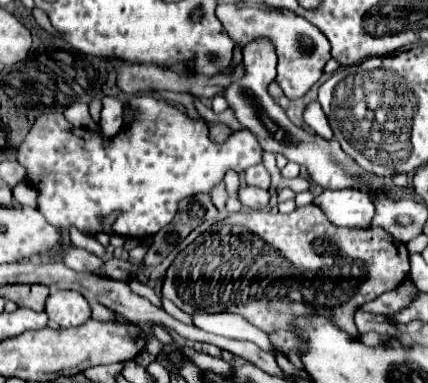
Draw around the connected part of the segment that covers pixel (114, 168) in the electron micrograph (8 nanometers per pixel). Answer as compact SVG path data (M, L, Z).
M134 95L128 101L132 121L124 125L116 135L106 137L98 131L86 127L74 127L68 123L64 113L42 113L36 117L30 133L16 151L16 161L26 169L24 181L38 191L38 209L46 221L58 229L76 227L88 237L104 233L102 221L114 211L120 209L122 215L112 223L112 235L128 239L150 239L164 225L168 225L176 211L178 203L184 197L210 193L218 183L224 181L224 175L232 169L242 173L250 165L262 163L262 147L252 135L252 131L238 129L232 131L224 143L214 143L208 137L208 125L202 119L192 119L174 105L156 99L154 95Z

